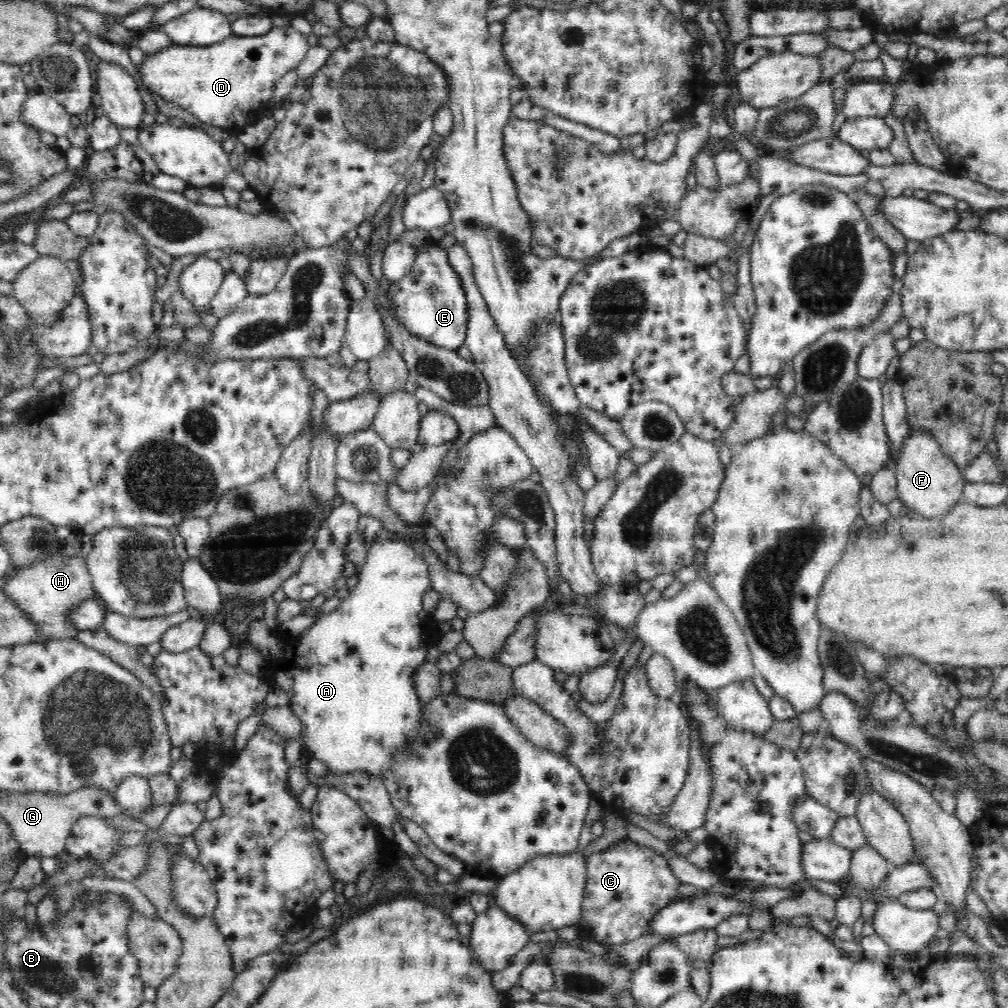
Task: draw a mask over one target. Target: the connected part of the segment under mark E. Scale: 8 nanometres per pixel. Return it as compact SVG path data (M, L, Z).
M426 241L415 247L417 255L412 270L405 277L390 284L387 299L401 325L410 335L456 351L465 344L467 334L466 291L456 269L448 260L448 251L440 245L440 241Z

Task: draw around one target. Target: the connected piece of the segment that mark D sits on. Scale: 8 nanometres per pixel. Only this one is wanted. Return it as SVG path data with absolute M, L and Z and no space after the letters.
M292 25L272 26L263 35L230 35L227 39L208 46L178 45L170 43L167 48L148 54L142 66L138 66L140 82L150 93L156 93L170 103L194 114L202 124L222 126L222 118L232 118L234 112L252 114L258 112L262 104L273 101L276 82L292 69L298 68L304 60L309 44L307 37Z

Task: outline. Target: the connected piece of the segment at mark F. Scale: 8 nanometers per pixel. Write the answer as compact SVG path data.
M913 431L902 442L900 452L894 458L893 471L897 478L897 498L917 516L926 518L946 514L960 500L965 478L956 463L943 452L939 441L929 432Z

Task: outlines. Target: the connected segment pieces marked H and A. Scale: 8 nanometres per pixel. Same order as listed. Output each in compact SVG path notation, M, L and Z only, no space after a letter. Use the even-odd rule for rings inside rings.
M62 548L58 551L58 554L48 555L48 558L44 560L38 560L38 562L32 562L32 564L27 564L22 566L22 568L17 568L18 572L8 578L8 582L4 582L1 591L5 592L8 595L8 599L18 605L26 615L28 619L37 622L38 629L38 638L39 640L48 640L48 639L74 639L76 638L80 630L76 629L76 625L69 620L71 613L78 608L82 602L94 598L97 594L92 587L92 578L90 577L90 572L87 568L87 563L85 562L82 555L74 556L74 558L65 558L63 556Z
M376 542L370 546L368 556L364 566L360 568L360 572L356 573L358 584L354 586L354 590L349 590L350 596L341 600L336 610L329 614L318 616L316 622L307 628L297 638L283 635L282 653L277 657L266 657L267 674L263 676L265 682L270 688L278 687L282 691L287 692L290 698L289 707L292 712L302 719L302 748L304 756L309 759L317 758L327 765L328 773L336 775L349 773L352 771L364 771L368 775L374 775L383 782L383 776L393 761L393 754L404 744L410 741L413 743L419 737L419 722L421 721L422 703L414 691L414 672L418 670L418 665L426 660L426 648L429 645L436 645L437 637L442 632L437 630L437 621L432 617L428 617L427 612L423 608L423 597L425 592L432 590L432 580L430 580L430 566L422 557L422 553L410 545L402 544L402 542Z

